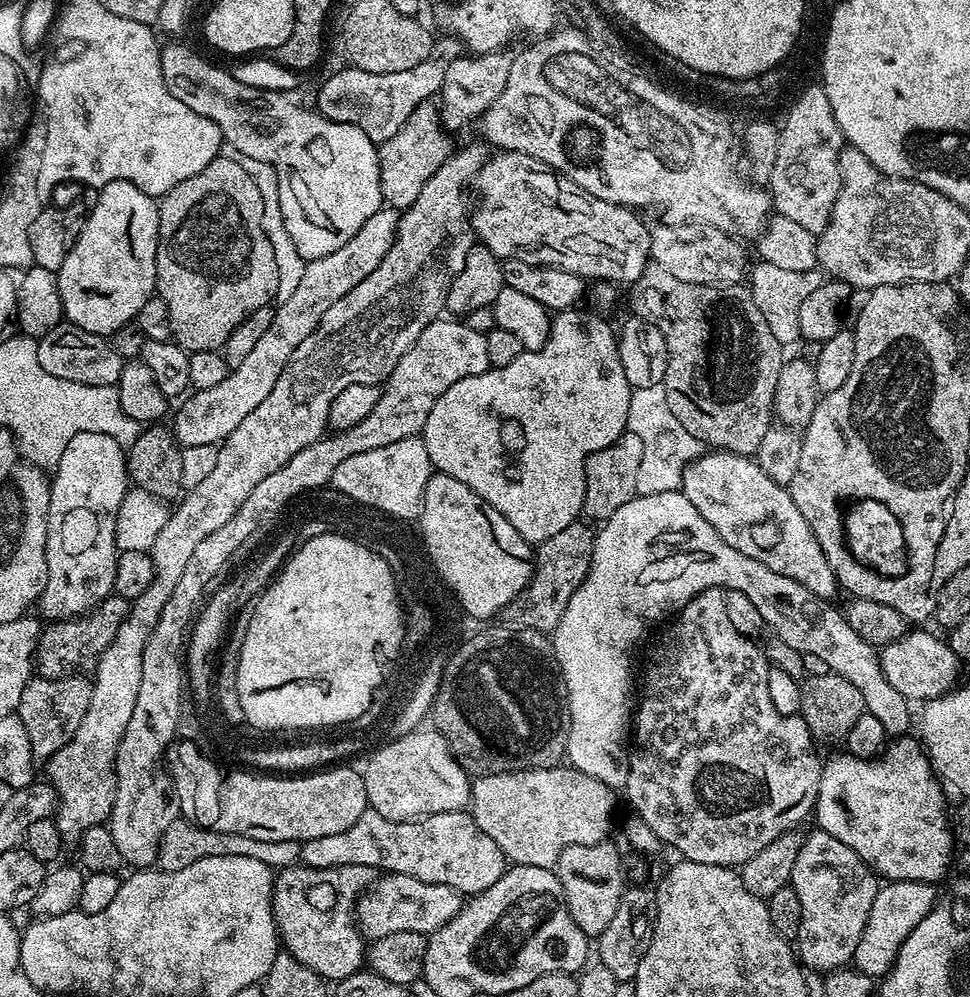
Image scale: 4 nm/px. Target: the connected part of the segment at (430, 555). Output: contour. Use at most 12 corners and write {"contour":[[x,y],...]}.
{"contour":[[428,477],[427,559],[476,620],[532,580],[534,548],[466,482]]}

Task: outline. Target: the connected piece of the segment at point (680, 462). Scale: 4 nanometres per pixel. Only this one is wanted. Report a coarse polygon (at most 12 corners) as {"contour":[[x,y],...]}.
{"contour":[[663,383],[632,389],[638,496],[681,491],[702,452]]}

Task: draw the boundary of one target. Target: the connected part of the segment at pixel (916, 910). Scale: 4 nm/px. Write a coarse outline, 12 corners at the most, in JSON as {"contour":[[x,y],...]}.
{"contour":[[885,883],[854,967],[880,978],[938,903],[936,884]]}

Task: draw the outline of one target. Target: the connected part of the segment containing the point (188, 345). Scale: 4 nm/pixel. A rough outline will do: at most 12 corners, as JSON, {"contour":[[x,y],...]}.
{"contour":[[215,156],[159,197],[171,339],[223,349],[278,290],[262,194]]}

